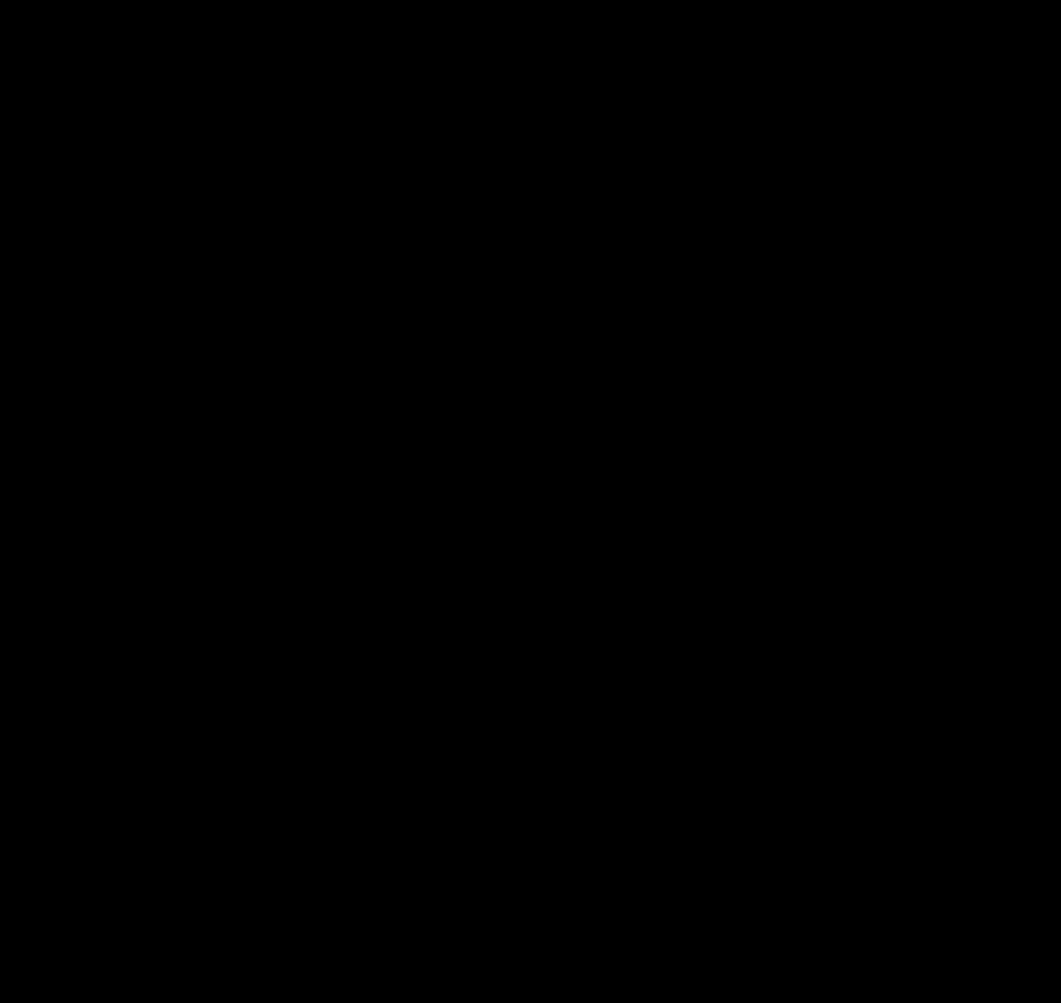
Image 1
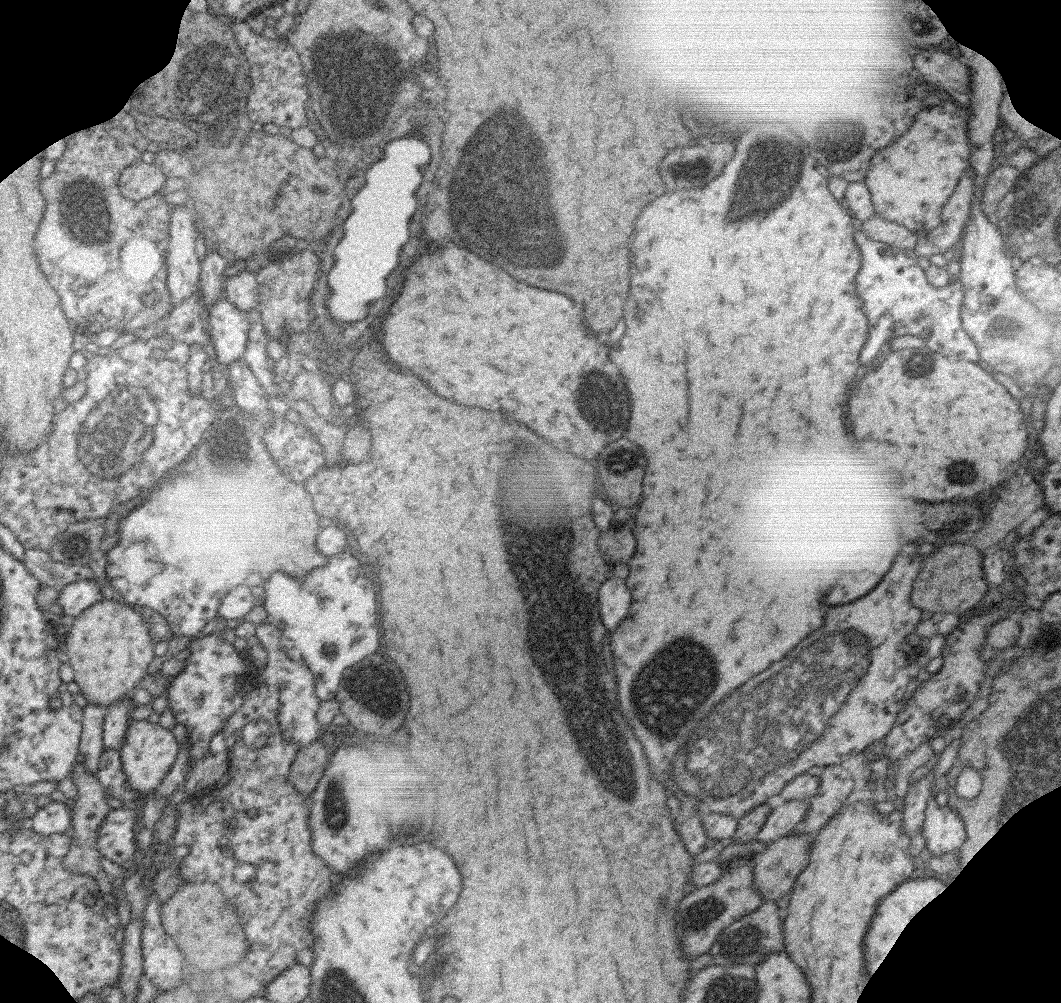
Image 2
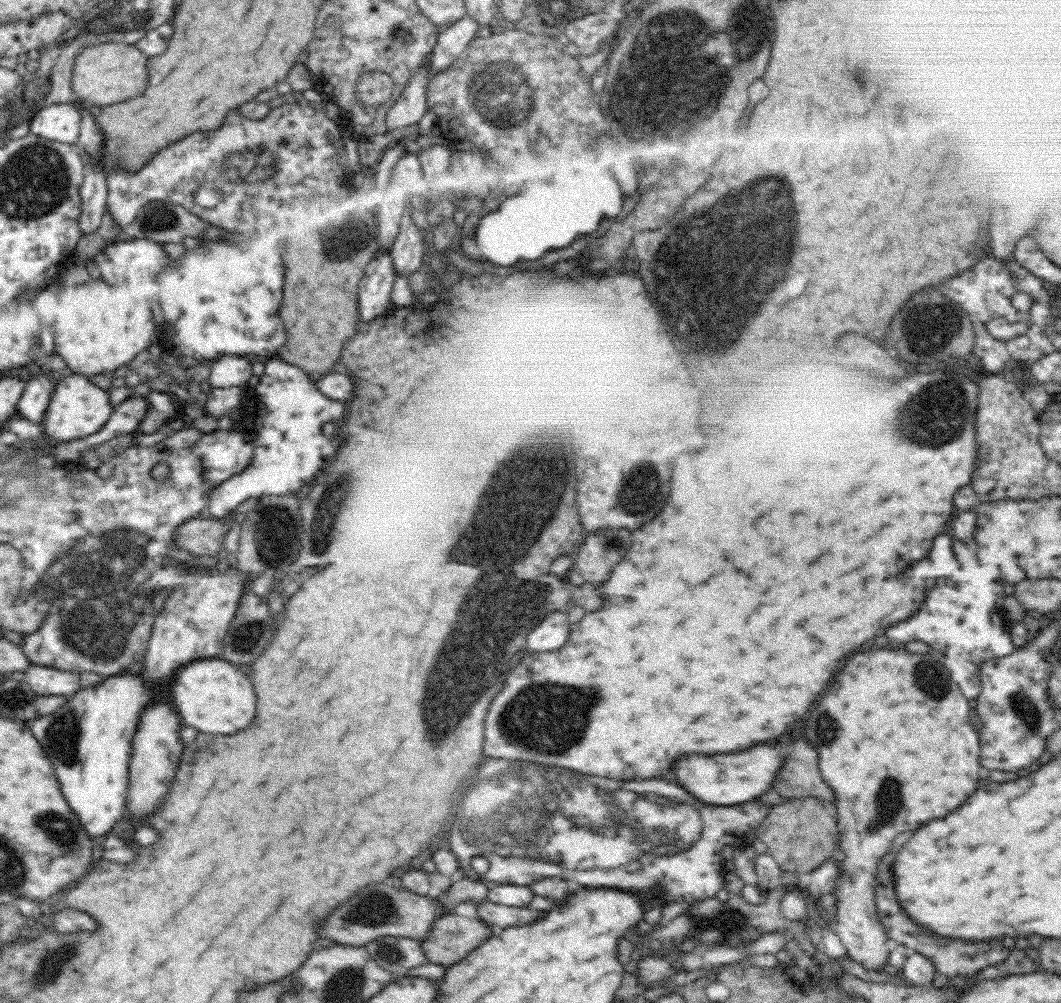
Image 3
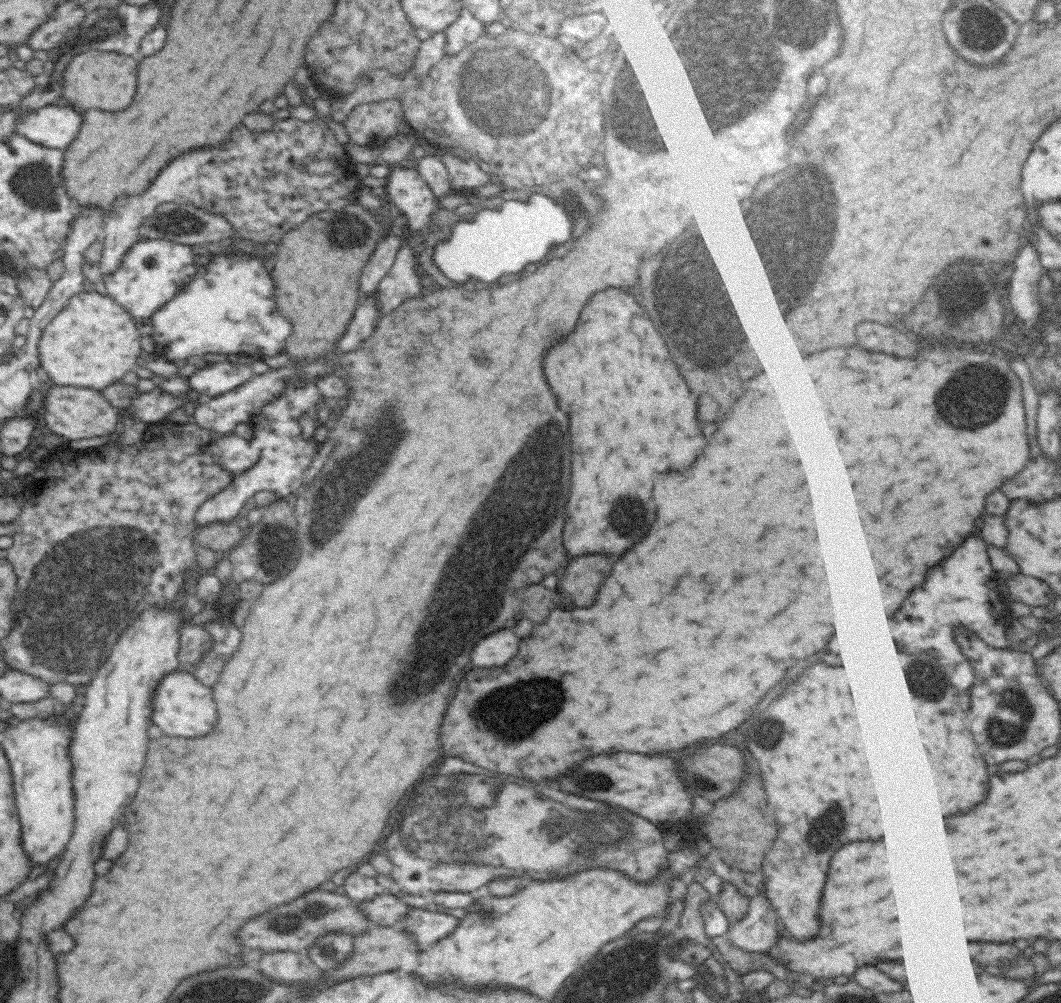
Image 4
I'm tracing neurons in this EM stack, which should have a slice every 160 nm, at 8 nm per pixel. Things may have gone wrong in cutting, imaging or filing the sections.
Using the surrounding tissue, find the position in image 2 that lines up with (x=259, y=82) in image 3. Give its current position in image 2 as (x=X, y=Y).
(x=61, y=370)

